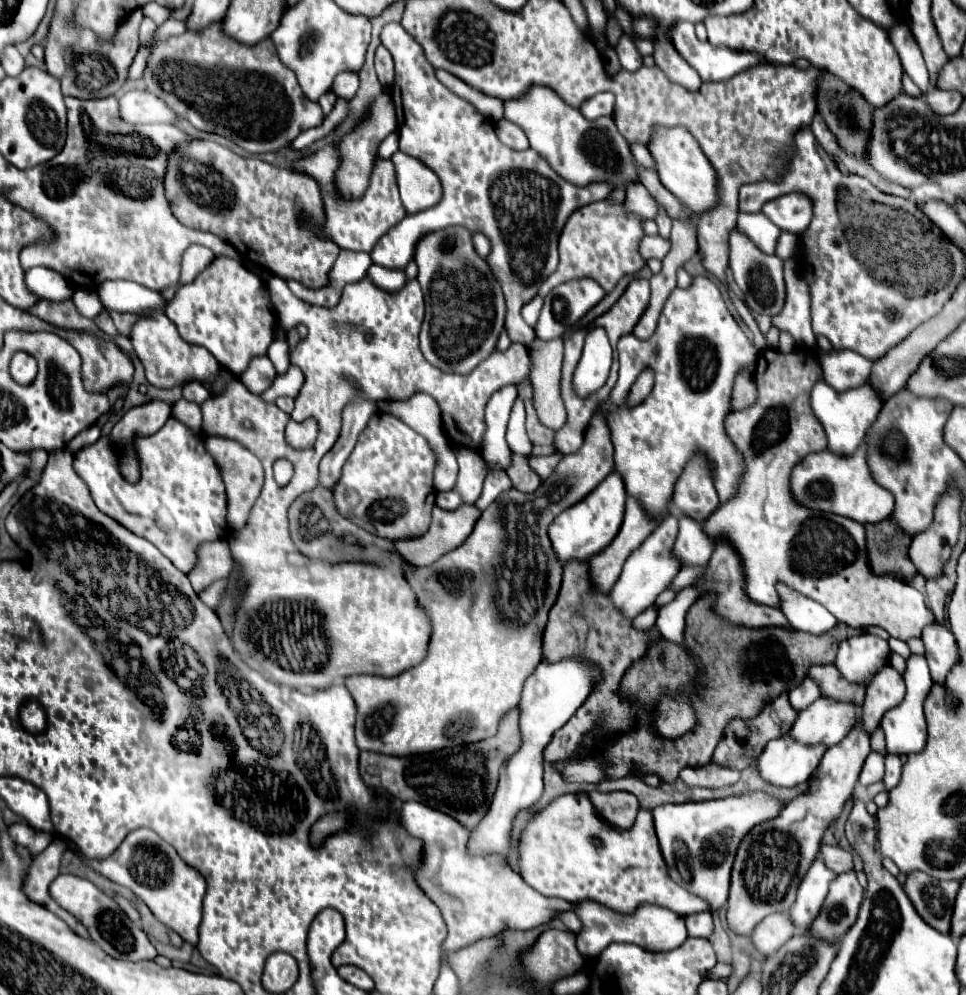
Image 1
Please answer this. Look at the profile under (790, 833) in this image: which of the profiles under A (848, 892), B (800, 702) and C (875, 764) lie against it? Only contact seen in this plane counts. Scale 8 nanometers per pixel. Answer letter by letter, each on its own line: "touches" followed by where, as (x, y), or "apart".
A: apart
B: apart
C: touches (862, 765)

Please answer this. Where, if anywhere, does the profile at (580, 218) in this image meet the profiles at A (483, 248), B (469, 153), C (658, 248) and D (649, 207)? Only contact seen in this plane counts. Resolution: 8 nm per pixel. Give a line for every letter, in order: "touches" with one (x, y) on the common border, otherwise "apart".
A: apart
B: touches (559, 237)
C: touches (638, 248)
D: touches (632, 212)

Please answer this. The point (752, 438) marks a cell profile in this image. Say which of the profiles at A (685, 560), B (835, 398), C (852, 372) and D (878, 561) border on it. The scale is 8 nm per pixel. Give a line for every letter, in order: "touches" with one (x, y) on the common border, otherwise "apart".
A: touches (706, 534)
B: touches (815, 415)
C: touches (819, 365)
D: touches (870, 562)

